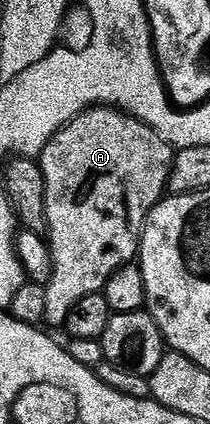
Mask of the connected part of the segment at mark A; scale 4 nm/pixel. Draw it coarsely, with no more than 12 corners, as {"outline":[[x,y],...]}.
{"outline":[[95,106],[39,155],[45,318],[141,249],[174,147]]}

